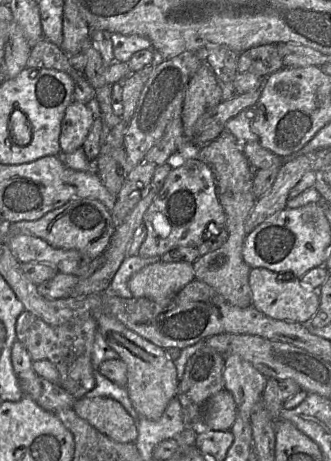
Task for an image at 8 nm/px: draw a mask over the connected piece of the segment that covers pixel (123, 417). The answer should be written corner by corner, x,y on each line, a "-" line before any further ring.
80,397
72,406
82,419
112,440
134,443
138,437
136,421
116,400
108,397

